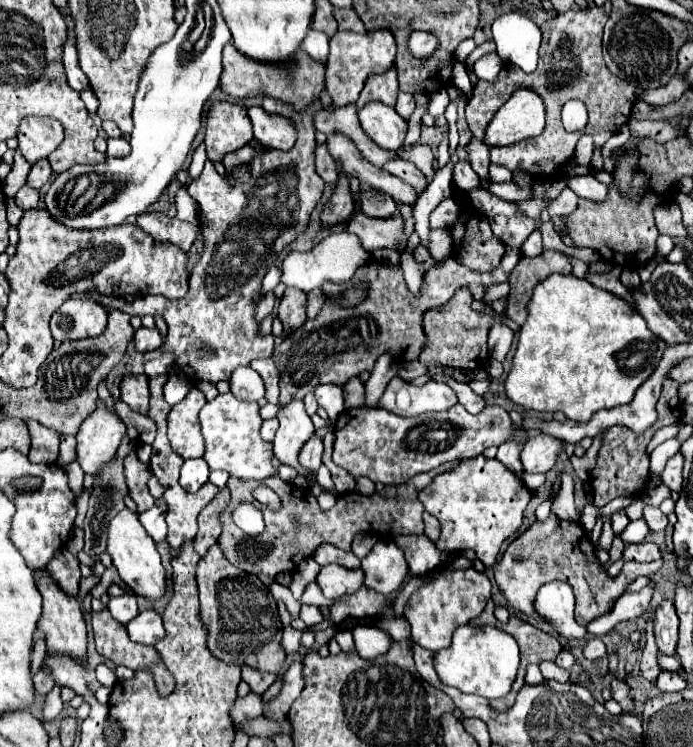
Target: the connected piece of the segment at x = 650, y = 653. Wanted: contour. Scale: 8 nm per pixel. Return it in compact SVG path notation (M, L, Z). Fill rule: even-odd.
M648 623L646 647L644 647L644 655L642 655L642 677L646 677L650 683L654 683L658 673L660 673L658 649L656 649L656 643L652 641L652 623Z

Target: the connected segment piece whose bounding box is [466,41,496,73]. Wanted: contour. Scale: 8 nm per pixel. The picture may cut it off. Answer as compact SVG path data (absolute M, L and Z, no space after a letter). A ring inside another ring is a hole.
M488 41L488 43L484 43L484 45L480 45L480 47L476 47L468 57L466 57L466 67L468 67L470 73L473 72L473 65L476 59L480 59L482 55L486 55L486 53L490 53L490 51L494 51L496 49L496 45L494 45L494 41Z

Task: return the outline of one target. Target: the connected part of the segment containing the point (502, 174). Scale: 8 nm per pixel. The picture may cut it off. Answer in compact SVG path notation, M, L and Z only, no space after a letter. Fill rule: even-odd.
M491 163L489 166L488 178L492 183L508 182L512 180L513 174L505 167Z

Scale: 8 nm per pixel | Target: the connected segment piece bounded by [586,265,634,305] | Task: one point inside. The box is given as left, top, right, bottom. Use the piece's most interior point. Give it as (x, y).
(611, 282)

